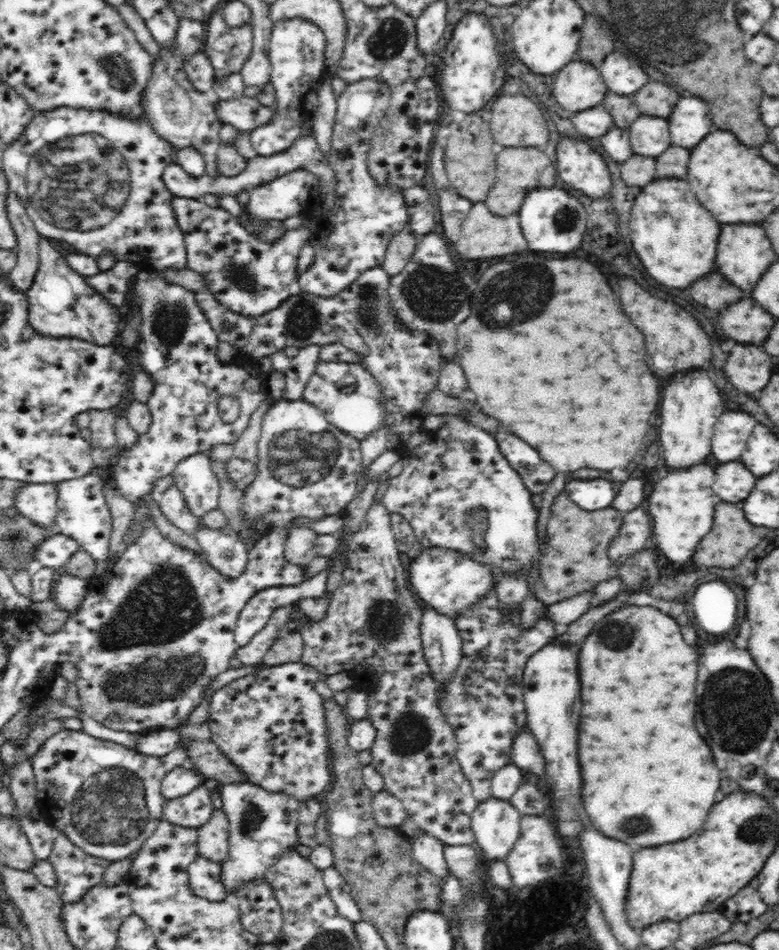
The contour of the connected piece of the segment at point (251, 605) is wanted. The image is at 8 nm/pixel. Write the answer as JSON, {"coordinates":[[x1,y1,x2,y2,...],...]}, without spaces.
{"coordinates":[[334,554,330,557,329,564,326,566,326,569,322,570,321,573,314,575,307,584,302,582,296,586,273,586,272,588,265,588,265,590,260,590,260,592,254,594,254,596,248,600,248,604,246,604,244,609,240,612,234,629,234,640,238,643,238,646,241,647,248,644,256,632,260,632,260,630,268,624,270,616,272,616,272,613,276,609,288,605,294,606,298,603,298,601,305,598,321,598,327,592,326,578,328,578,328,574,330,574,331,569,333,568,332,558,334,558]]}

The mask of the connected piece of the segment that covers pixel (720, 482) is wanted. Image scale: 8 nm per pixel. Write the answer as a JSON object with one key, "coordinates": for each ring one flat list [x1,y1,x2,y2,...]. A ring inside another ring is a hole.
{"coordinates":[[728,462,716,468,716,480,712,490,724,502,742,502,744,498,748,498,754,484,756,484,756,476,748,472,744,464]]}

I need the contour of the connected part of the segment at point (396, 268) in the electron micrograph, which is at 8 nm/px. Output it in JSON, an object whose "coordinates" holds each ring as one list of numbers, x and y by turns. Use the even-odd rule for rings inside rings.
{"coordinates":[[409,229,394,233,387,246,387,252,381,267,390,275,396,276,410,260,420,238]]}

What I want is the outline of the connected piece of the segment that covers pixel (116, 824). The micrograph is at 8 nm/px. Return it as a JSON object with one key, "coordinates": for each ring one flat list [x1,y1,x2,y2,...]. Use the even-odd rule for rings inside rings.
{"coordinates":[[66,728,47,739,29,760,32,763,37,796,48,799,48,802,44,802,44,806,54,817,52,826,64,833,85,853,110,862,122,860,136,853,152,831,156,830,158,823,163,820,161,786,164,775,176,767,192,769,184,743,179,743,166,756,153,757,108,740,94,738,83,730]]}

